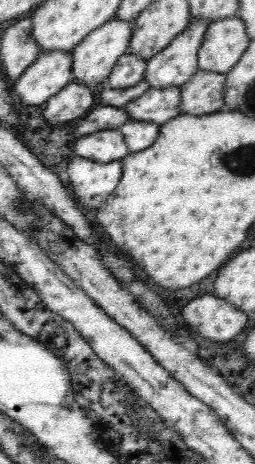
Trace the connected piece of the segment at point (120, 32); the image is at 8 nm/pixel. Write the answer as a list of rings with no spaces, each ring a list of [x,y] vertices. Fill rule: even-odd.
[[[118,17],[110,19],[107,23],[93,29],[83,41],[79,42],[72,51],[73,81],[87,86],[92,91],[108,79],[112,73],[117,60],[128,53],[129,42],[132,36],[132,23],[123,21]]]

